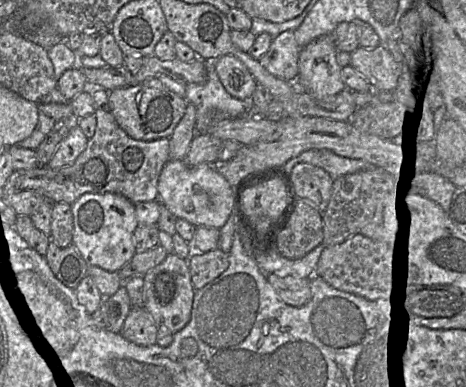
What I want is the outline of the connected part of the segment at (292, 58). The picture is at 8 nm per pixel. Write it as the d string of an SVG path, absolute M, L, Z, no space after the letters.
M284 31L272 38L269 49L259 59L260 65L274 77L294 82L298 74L300 52L293 31Z

